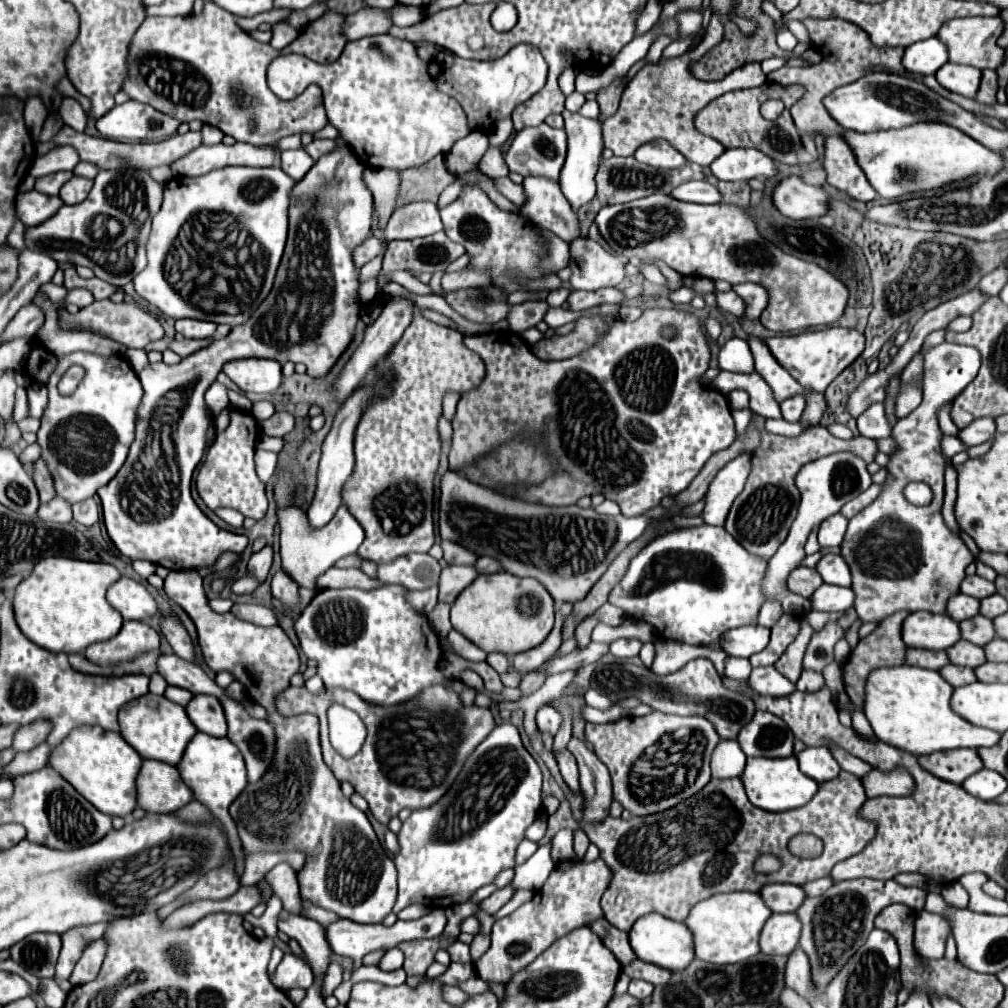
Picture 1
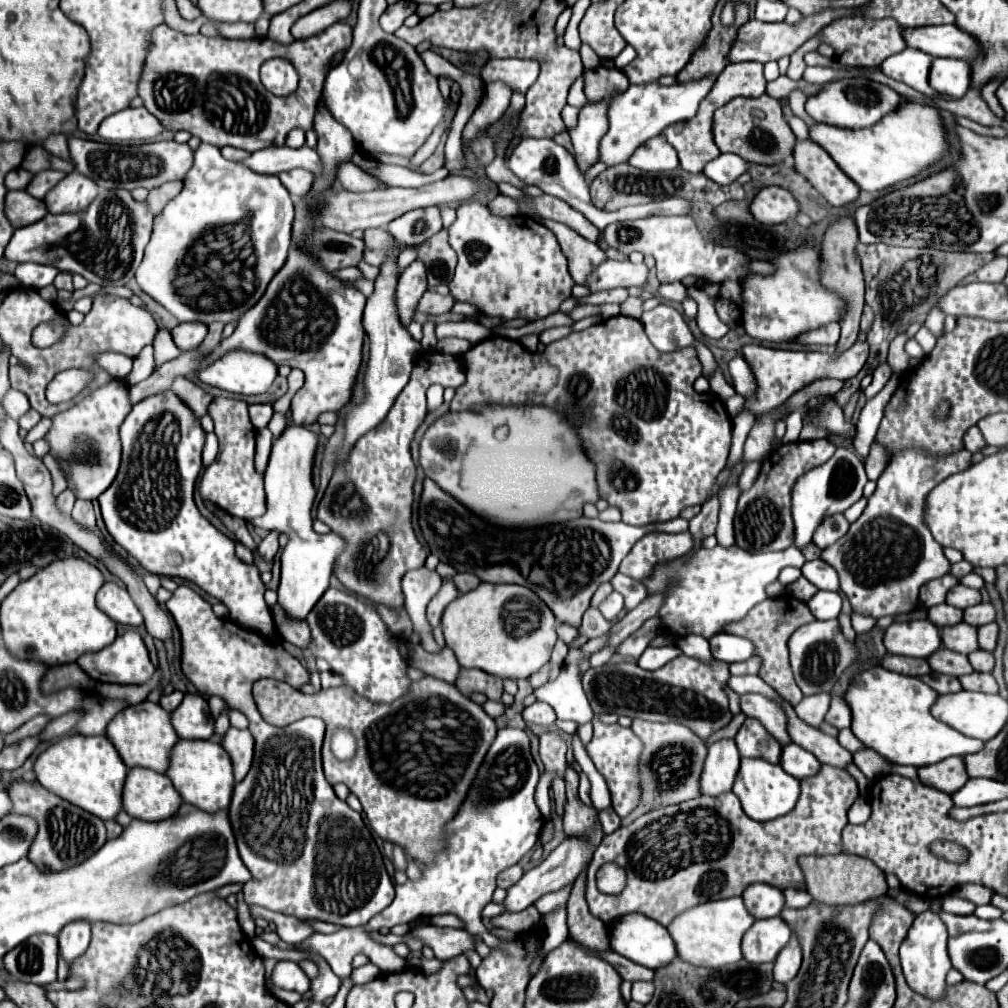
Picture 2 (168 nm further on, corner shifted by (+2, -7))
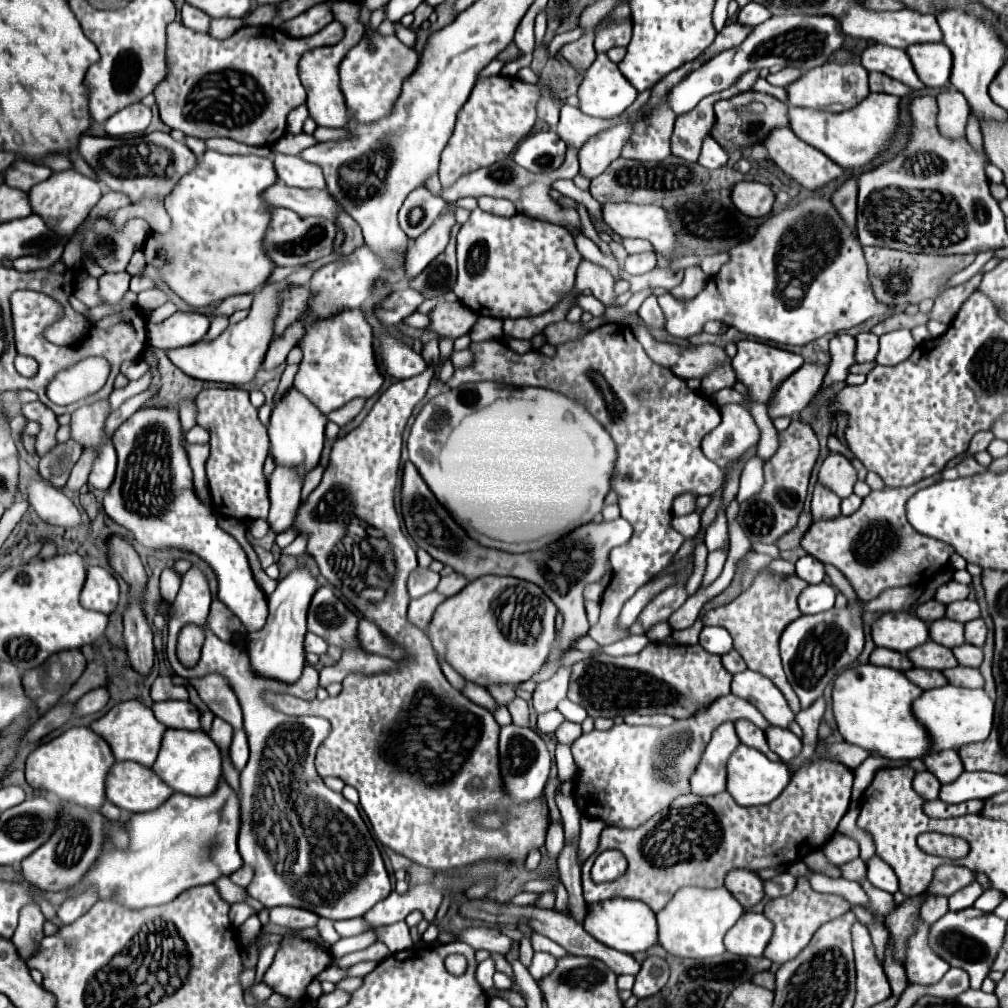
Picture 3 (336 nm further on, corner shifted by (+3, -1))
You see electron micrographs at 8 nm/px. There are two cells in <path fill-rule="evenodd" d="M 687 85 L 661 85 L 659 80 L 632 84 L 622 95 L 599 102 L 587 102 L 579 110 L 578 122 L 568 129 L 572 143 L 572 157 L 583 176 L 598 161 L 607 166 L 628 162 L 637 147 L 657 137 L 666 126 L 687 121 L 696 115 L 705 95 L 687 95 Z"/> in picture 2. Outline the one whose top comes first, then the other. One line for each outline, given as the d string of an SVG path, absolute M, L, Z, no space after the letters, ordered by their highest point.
M659 80L632 84L622 95L612 97L606 111L608 130L600 142L600 161L607 166L628 162L637 147L657 137L666 126L687 121L696 115L700 101L705 95L687 95L687 85L661 85Z
M610 99L599 102L587 102L579 110L578 122L568 129L572 143L572 157L576 168L583 176L591 165L600 161L600 142L608 130L606 111Z

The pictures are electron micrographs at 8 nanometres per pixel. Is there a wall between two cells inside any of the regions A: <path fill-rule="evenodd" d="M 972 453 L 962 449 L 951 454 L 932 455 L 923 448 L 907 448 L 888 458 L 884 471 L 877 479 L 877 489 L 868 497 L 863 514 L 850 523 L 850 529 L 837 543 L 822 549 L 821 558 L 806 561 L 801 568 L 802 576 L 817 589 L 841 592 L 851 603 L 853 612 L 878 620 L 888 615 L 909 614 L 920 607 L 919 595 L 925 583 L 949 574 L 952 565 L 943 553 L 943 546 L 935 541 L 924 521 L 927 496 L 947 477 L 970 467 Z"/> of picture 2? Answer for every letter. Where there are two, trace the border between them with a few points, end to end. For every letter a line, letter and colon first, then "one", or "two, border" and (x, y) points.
A: two, border (820, 558), (838, 574), (840, 588)

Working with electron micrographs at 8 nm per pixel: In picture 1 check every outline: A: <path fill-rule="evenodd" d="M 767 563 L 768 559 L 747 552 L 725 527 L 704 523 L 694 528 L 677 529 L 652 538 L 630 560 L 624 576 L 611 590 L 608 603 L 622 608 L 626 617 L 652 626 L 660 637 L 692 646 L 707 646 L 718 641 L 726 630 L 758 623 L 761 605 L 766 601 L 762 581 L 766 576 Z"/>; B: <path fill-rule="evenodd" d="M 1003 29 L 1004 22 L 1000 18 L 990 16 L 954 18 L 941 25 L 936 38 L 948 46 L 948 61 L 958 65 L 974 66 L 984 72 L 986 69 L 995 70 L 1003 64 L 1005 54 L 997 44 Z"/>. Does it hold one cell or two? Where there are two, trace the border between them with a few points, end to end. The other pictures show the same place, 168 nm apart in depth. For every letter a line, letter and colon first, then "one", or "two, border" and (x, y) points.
A: one
B: one

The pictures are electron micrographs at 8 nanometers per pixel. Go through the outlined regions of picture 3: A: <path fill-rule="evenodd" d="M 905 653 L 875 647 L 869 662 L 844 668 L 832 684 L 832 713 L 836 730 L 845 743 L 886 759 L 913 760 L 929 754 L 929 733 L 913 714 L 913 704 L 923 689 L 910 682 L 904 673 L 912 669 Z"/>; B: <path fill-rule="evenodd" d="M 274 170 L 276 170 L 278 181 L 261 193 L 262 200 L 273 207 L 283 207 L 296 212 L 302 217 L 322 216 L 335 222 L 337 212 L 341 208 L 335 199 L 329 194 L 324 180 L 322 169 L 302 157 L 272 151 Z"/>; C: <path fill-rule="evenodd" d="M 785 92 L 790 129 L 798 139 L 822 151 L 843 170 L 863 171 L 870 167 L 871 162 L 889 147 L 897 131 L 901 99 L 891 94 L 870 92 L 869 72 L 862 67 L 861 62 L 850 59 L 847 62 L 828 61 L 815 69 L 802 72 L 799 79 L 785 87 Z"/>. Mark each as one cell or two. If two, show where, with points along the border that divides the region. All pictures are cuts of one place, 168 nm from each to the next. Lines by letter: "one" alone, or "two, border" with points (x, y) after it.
A: two, border (868, 662), (889, 666), (903, 673)
B: two, border (278, 181), (280, 180), (288, 186), (299, 188), (326, 189)
C: two, border (870, 93), (849, 109), (839, 112), (789, 106)

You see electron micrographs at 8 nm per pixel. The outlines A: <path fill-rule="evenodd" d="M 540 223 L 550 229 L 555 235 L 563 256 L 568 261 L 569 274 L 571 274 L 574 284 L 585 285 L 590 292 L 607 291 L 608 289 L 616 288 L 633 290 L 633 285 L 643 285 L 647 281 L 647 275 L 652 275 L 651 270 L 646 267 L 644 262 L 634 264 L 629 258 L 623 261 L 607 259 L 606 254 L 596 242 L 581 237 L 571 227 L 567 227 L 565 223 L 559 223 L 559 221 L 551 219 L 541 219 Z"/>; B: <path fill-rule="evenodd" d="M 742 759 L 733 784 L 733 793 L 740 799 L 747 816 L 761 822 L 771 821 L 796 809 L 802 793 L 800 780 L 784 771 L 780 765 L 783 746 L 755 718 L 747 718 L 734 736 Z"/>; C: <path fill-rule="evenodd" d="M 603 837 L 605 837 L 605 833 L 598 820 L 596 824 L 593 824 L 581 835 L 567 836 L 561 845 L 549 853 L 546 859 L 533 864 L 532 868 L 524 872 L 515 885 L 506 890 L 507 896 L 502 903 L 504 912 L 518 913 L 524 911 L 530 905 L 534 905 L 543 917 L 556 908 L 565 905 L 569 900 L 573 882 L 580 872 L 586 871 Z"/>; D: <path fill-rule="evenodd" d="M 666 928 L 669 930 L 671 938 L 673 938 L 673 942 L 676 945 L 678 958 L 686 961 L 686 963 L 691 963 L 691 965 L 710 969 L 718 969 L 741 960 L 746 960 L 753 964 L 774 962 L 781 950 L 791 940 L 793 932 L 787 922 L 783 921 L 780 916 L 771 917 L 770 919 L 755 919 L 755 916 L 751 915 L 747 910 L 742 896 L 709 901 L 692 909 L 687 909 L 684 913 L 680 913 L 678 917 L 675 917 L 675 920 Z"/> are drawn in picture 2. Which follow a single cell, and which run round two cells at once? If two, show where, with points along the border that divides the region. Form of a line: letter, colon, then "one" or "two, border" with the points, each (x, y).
A: two, border (606, 260), (600, 261), (590, 271), (583, 281), (584, 284)
B: two, border (742, 758), (760, 757), (769, 762), (779, 764)
C: two, border (572, 882), (569, 882), (559, 890), (546, 892), (534, 904)
D: two, border (756, 919), (741, 939), (741, 950), (744, 959)

